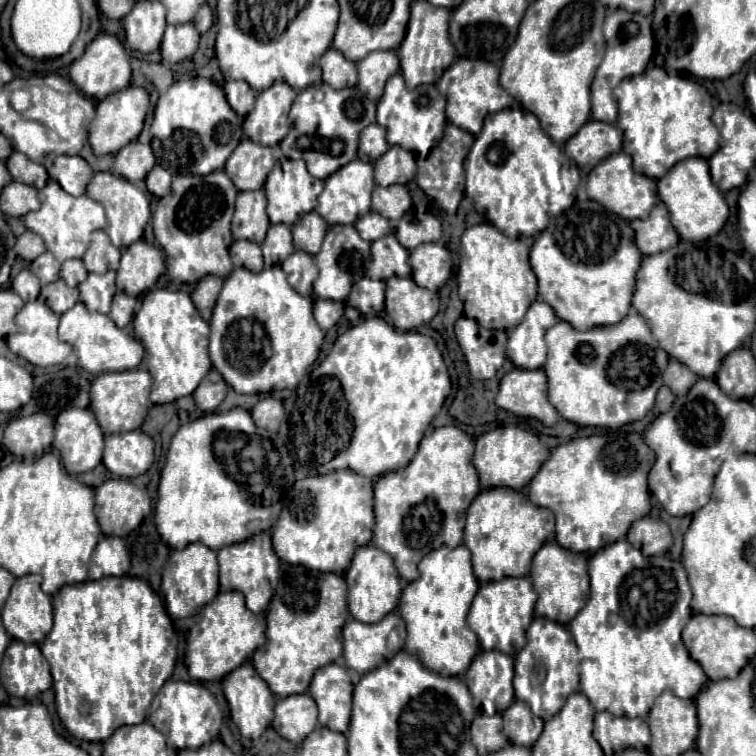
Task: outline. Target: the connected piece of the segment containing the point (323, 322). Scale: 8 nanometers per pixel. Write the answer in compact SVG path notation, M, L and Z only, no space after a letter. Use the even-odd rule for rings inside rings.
M316 299L314 301L314 319L322 331L328 331L338 323L344 313L344 303L332 303L332 299Z

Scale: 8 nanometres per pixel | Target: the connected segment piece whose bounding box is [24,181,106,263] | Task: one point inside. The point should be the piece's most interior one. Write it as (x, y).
(65, 223)

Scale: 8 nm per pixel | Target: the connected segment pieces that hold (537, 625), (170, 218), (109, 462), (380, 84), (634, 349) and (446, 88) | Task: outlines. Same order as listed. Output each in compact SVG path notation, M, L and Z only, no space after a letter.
M534 619L526 631L526 647L516 655L514 691L516 699L530 705L532 713L540 719L550 719L566 703L568 695L578 689L578 647L572 633L550 619Z
M214 171L212 175L178 175L172 181L172 191L162 197L152 215L156 241L166 253L166 267L172 279L182 283L198 283L206 275L228 277L232 271L232 261L228 247L232 245L230 221L234 213L238 189L228 179L224 171Z
M144 431L108 435L102 461L116 477L138 477L154 463L154 441Z
M374 51L358 65L358 89L368 95L368 99L378 101L384 93L388 77L400 71L400 61L394 51Z
M638 313L626 315L618 325L576 331L570 323L558 321L546 331L548 397L560 415L576 425L622 427L644 419L652 409L656 391L662 387L662 373L668 355L656 347L650 329Z
M458 59L456 63L452 63L452 67L448 67L448 71L444 71L442 79L438 81L438 91L440 95L446 97L446 117L450 123L454 123L456 127L470 131L470 133L480 133L482 129L482 121L488 113L494 111L502 111L506 107L510 107L510 95L506 89L500 87L498 83L498 67L490 65L490 62L484 60Z

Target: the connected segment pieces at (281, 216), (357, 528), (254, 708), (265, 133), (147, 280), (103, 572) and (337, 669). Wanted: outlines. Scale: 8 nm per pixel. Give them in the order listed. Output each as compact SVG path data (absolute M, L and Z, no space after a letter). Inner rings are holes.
M280 159L274 165L272 173L268 175L264 191L266 191L266 197L268 197L268 209L266 211L268 211L268 217L270 217L270 223L292 225L300 215L312 211L316 207L316 199L318 199L318 193L314 189L314 177L308 173L306 163L302 159L300 161Z
M334 471L322 477L308 477L292 487L294 499L286 501L272 531L272 547L282 561L308 567L310 571L332 571L344 575L358 547L368 545L374 527L372 479L354 471Z
M250 661L240 665L236 671L232 671L222 681L222 687L224 687L224 695L226 695L230 708L231 720L240 729L242 737L258 739L272 721L272 707L276 703L276 697L272 695L270 687L264 683L264 679L260 679L260 675L256 673L256 669Z
M274 83L256 97L256 107L248 119L244 119L244 133L256 143L268 147L278 145L288 133L288 113L296 91L288 83Z
M140 239L122 251L116 287L126 295L138 297L158 281L162 271L164 259L160 249Z
M102 537L92 553L88 579L102 579L108 575L126 575L130 569L130 555L120 537Z
M328 663L320 667L310 683L308 693L314 697L320 717L318 721L332 729L346 733L352 711L352 681L344 667Z

